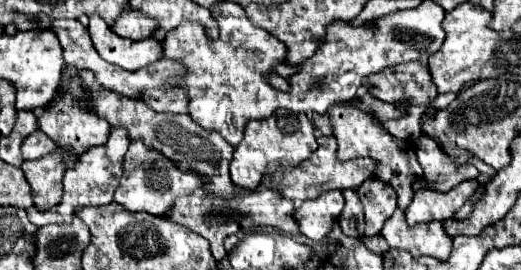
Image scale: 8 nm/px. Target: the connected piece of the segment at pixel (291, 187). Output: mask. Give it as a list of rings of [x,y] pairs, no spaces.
[[[318,137],[318,149],[312,153],[310,159],[306,159],[304,163],[290,167],[286,163],[270,163],[268,167],[268,177],[266,183],[262,187],[272,187],[272,189],[282,189],[284,197],[302,203],[306,199],[314,199],[324,191],[330,189],[358,189],[366,179],[374,177],[376,171],[376,163],[374,159],[366,157],[366,159],[350,159],[350,161],[338,161],[336,159],[336,151],[338,145],[334,141],[334,137]]]

